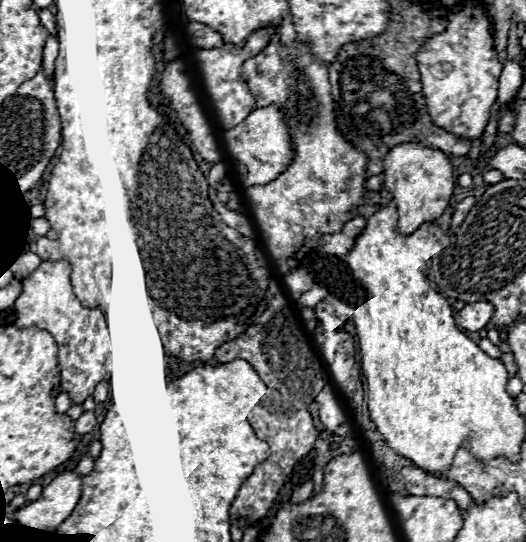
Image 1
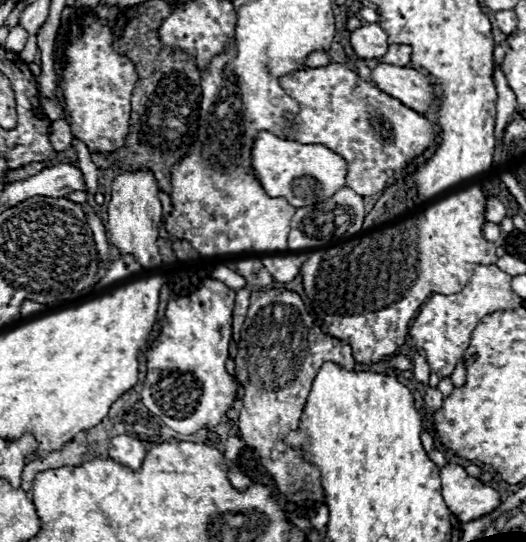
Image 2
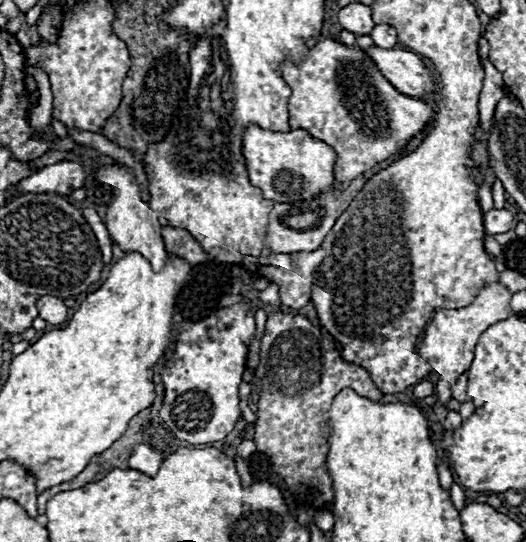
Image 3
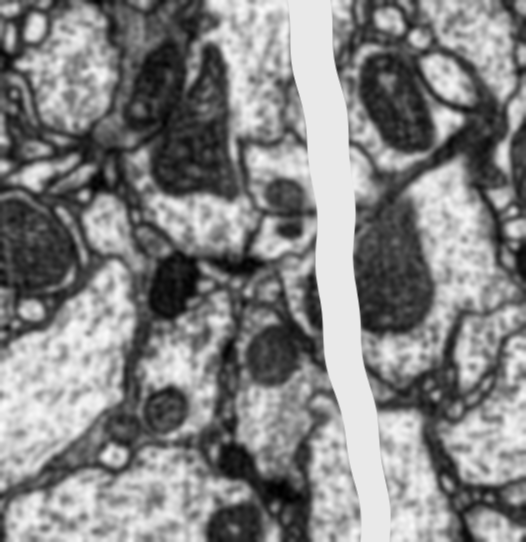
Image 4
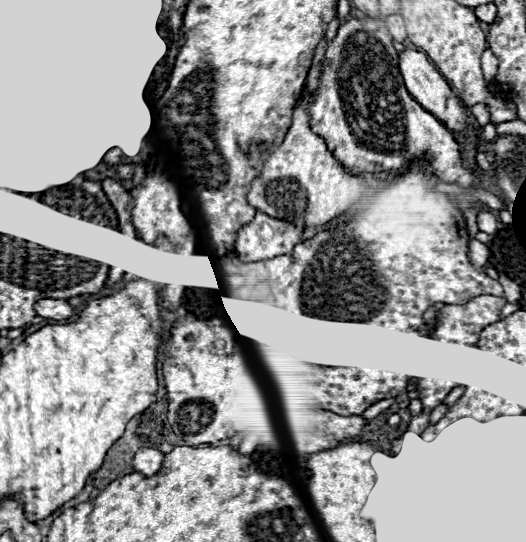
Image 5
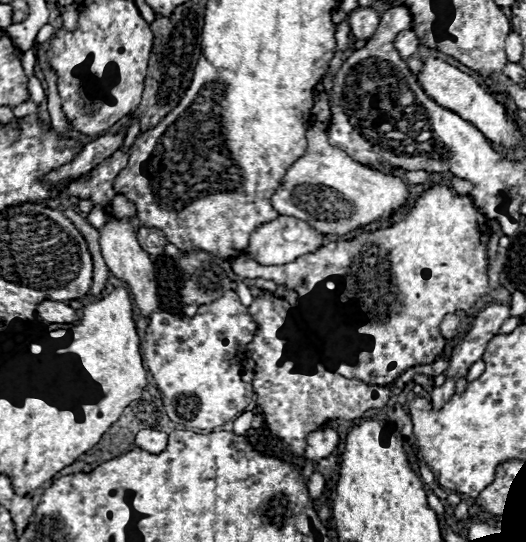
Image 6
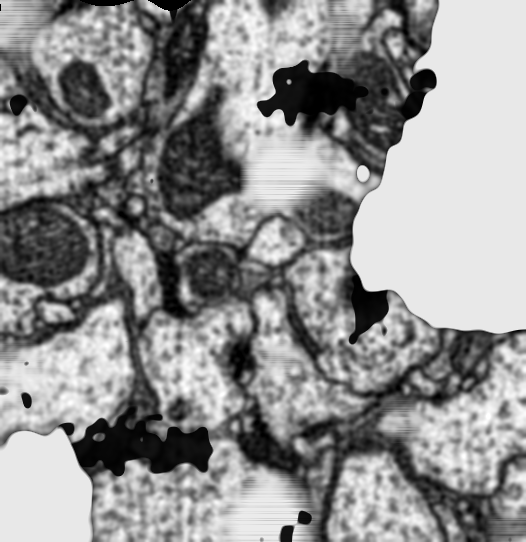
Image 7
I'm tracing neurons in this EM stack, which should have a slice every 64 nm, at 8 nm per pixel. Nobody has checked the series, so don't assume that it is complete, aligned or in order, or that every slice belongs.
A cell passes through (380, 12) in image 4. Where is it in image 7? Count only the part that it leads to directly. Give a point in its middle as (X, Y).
(360, 7)

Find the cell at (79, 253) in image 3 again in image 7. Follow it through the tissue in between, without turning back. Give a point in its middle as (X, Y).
(45, 250)

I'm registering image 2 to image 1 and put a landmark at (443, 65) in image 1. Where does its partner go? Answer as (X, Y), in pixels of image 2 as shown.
(112, 86)

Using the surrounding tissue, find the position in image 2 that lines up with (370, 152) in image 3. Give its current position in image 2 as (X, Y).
(388, 169)

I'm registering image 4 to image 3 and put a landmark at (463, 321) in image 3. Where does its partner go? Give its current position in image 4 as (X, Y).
(487, 324)

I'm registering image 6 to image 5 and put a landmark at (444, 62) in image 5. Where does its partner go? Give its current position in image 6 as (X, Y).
(465, 53)

